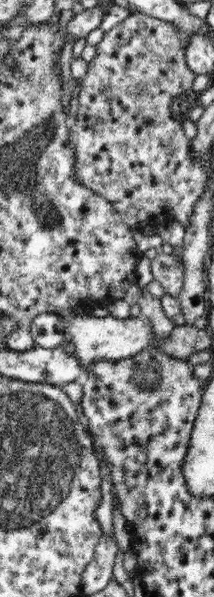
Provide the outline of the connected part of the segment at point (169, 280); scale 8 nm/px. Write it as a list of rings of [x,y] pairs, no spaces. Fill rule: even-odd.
[[[159,254],[151,261],[151,271],[153,279],[162,284],[167,294],[176,296],[185,282],[185,271],[183,270],[183,261],[173,254]]]

